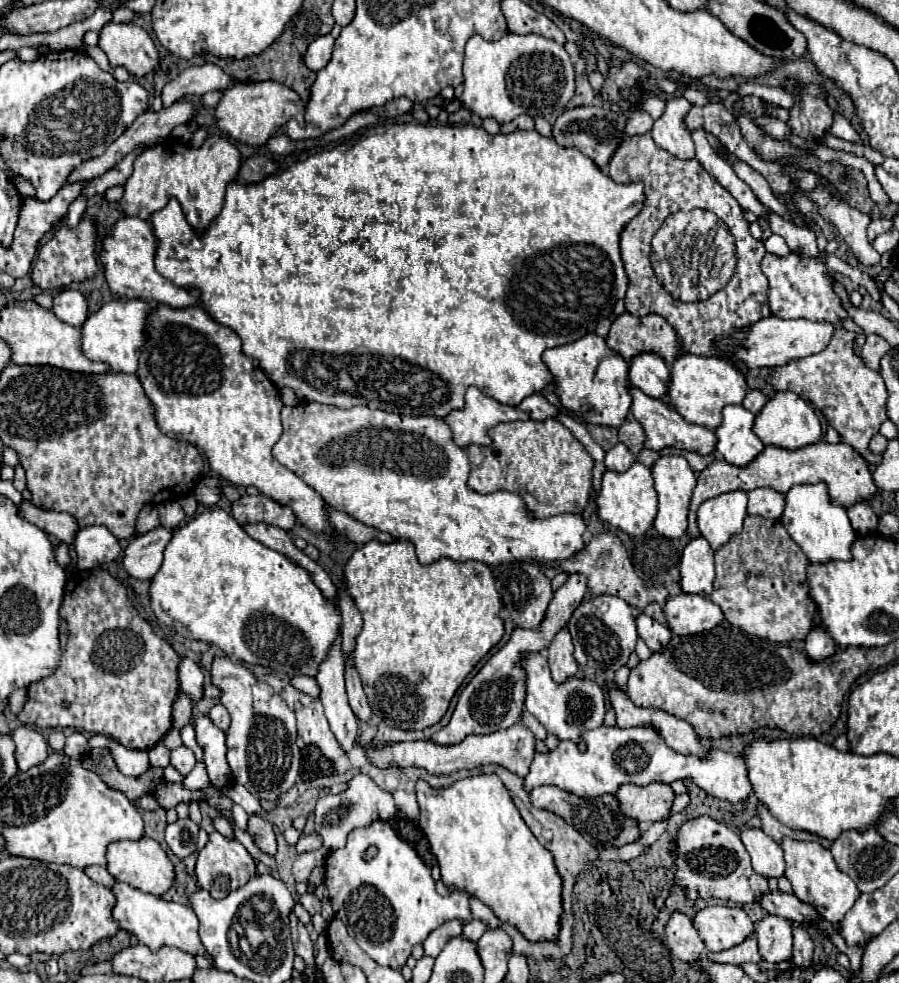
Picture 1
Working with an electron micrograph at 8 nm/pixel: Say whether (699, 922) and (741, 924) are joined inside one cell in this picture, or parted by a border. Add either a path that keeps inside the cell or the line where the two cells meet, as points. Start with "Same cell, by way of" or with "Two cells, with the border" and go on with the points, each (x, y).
Same cell, by way of (720, 923)

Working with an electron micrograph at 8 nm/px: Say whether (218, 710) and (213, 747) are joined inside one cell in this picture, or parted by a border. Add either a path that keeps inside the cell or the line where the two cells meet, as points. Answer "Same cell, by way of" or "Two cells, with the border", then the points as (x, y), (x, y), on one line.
Two cells, with the border (208, 715), (210, 717), (210, 720), (212, 720), (212, 722), (218, 728), (220, 728), (220, 730), (223, 730), (226, 733)

